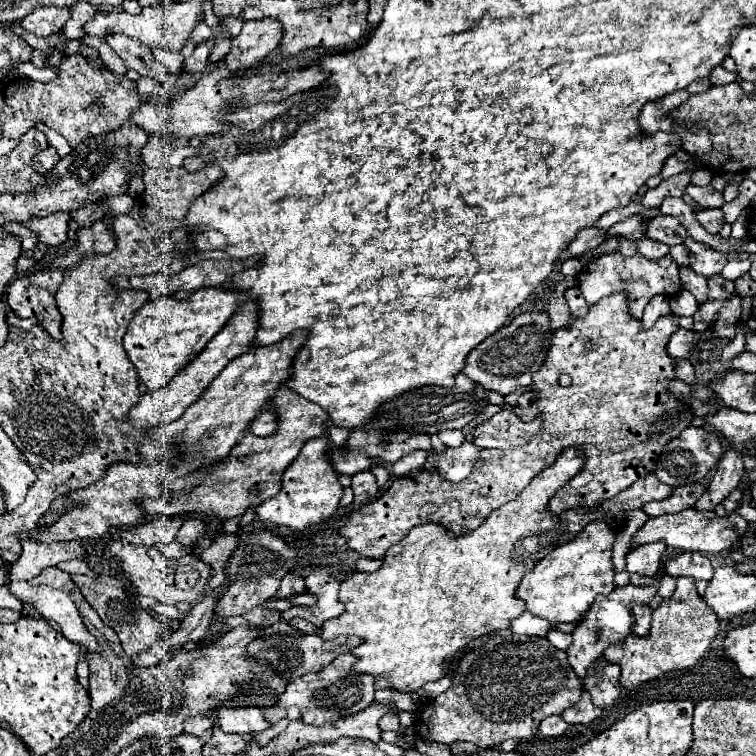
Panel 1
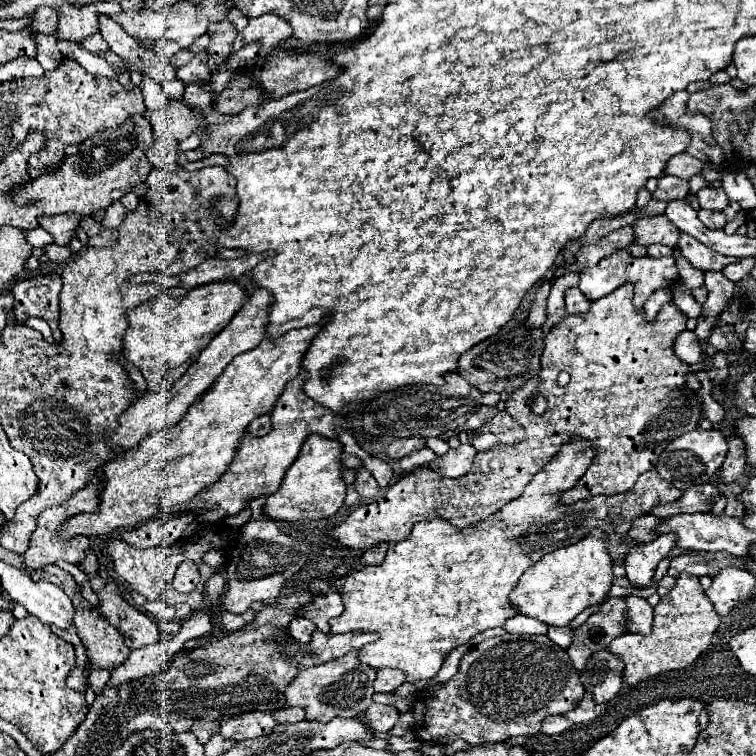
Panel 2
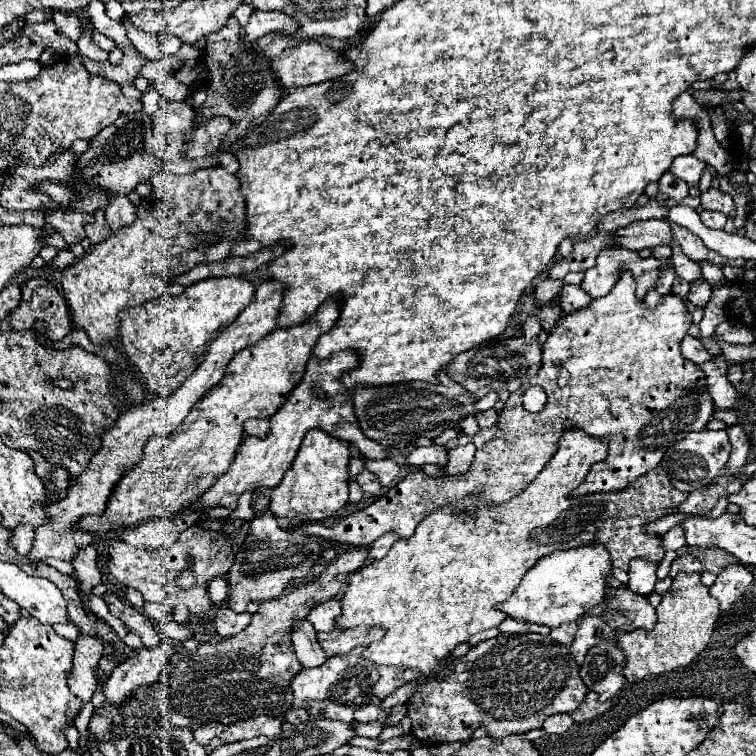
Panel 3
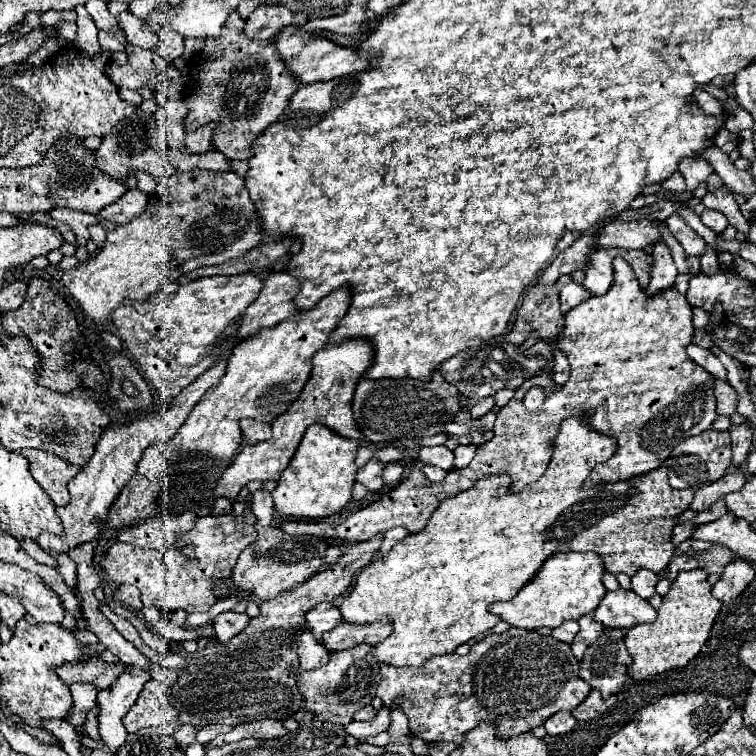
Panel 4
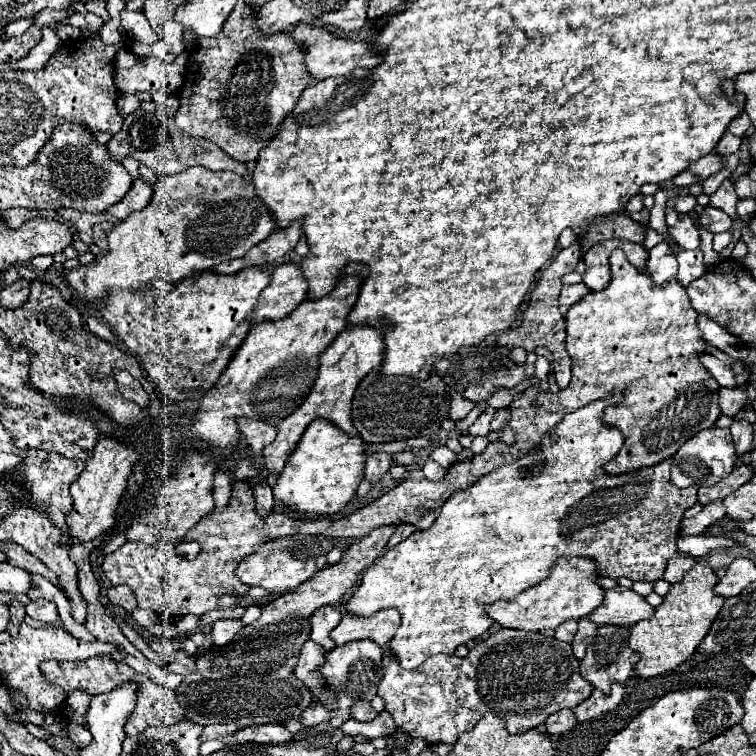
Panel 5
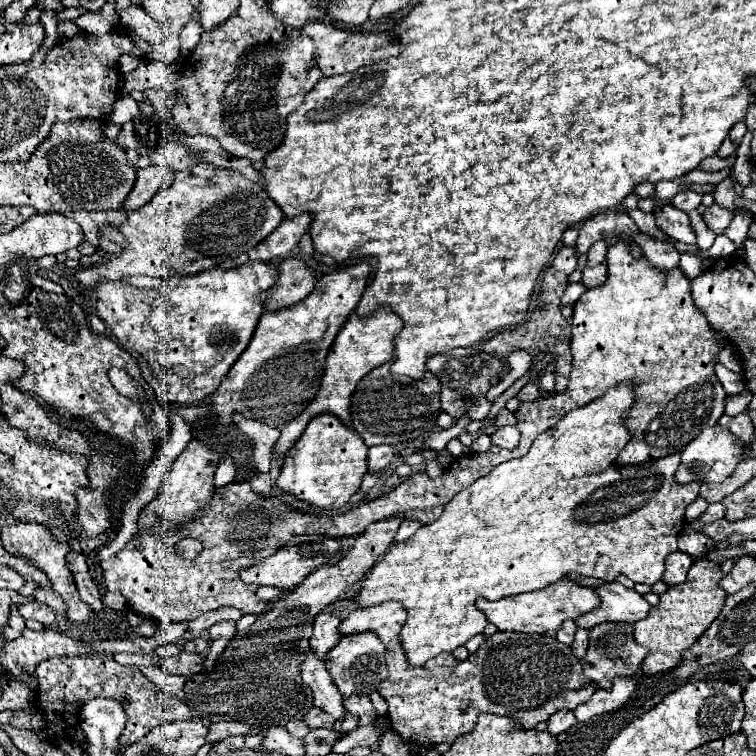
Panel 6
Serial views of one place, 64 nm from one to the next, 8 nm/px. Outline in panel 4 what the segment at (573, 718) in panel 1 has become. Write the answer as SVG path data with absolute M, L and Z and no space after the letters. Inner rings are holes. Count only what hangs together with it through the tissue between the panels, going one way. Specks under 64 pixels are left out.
M592 690L592 692L588 694L588 698L586 698L578 708L572 710L572 716L574 716L576 720L590 720L590 718L600 716L602 712L608 711L616 703L616 700L616 695L611 695L604 700L600 692Z

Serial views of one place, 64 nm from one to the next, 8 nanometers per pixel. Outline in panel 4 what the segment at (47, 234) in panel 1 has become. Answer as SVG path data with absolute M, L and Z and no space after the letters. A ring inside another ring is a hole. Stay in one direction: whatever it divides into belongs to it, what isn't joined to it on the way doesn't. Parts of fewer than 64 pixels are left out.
M52 210L50 216L52 216L54 220L60 220L60 222L70 224L72 230L74 230L74 234L76 234L76 240L78 240L82 246L90 240L88 226L100 222L96 214L86 214L86 212L78 212L78 210Z

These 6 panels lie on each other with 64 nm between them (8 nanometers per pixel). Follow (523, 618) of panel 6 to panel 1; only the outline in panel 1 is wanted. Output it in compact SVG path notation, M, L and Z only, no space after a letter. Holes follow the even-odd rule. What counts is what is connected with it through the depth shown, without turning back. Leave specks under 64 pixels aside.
M590 522L576 540L554 548L546 558L542 558L522 578L516 588L516 596L524 600L528 612L548 620L554 626L574 622L588 612L596 596L606 596L614 590L612 544L614 532L604 522Z

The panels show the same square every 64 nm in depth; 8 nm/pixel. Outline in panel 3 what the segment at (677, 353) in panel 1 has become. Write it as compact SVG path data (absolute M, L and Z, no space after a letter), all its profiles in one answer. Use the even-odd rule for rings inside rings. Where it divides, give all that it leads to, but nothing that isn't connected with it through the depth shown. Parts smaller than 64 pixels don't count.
M686 336L686 338L682 340L680 348L682 348L682 354L684 354L690 362L694 362L694 364L698 364L698 366L714 358L714 356L702 346L702 342L700 342L700 340L694 340L692 336Z

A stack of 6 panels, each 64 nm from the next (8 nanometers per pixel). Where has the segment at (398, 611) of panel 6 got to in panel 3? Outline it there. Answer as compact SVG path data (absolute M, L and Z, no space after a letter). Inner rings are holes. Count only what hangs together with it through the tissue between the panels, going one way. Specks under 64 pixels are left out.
M360 626L360 628L334 628L332 632L320 632L318 642L324 648L326 656L334 654L346 654L356 646L368 646L372 642L378 642L384 638L384 628L380 626Z

